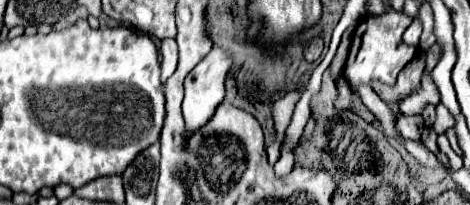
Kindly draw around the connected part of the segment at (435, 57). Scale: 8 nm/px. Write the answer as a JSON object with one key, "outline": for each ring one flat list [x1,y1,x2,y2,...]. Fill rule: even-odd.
{"outline":[[437,44,429,48,426,53,426,67,423,74,429,74,436,66,440,57,440,48]]}

